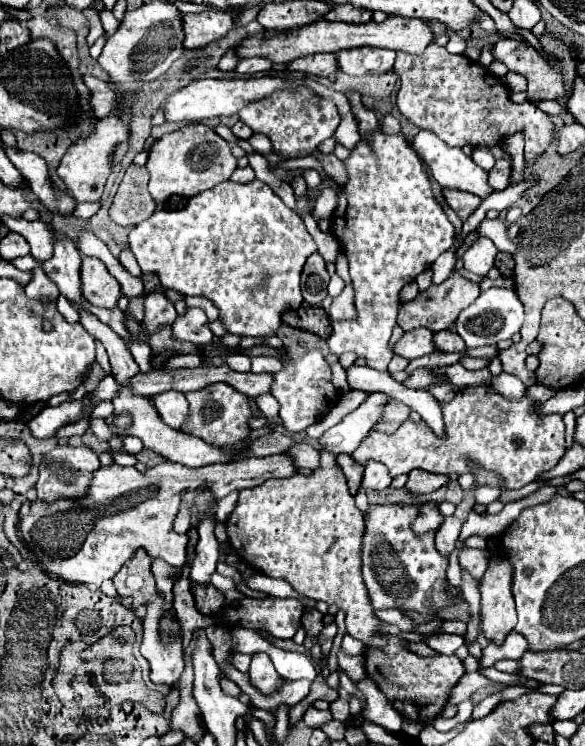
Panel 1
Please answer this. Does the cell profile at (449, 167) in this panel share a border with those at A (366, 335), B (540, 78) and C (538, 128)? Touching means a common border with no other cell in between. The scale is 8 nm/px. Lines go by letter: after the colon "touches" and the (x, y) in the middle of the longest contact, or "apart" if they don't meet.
A: touches (416, 153)
B: apart
C: touches (440, 139)

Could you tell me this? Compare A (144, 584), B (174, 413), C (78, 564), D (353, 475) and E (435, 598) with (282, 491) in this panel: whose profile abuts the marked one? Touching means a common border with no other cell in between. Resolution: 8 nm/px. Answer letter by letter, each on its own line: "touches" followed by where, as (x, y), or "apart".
A: apart
B: apart
C: touches (266, 481)
D: touches (344, 475)
E: touches (362, 567)

